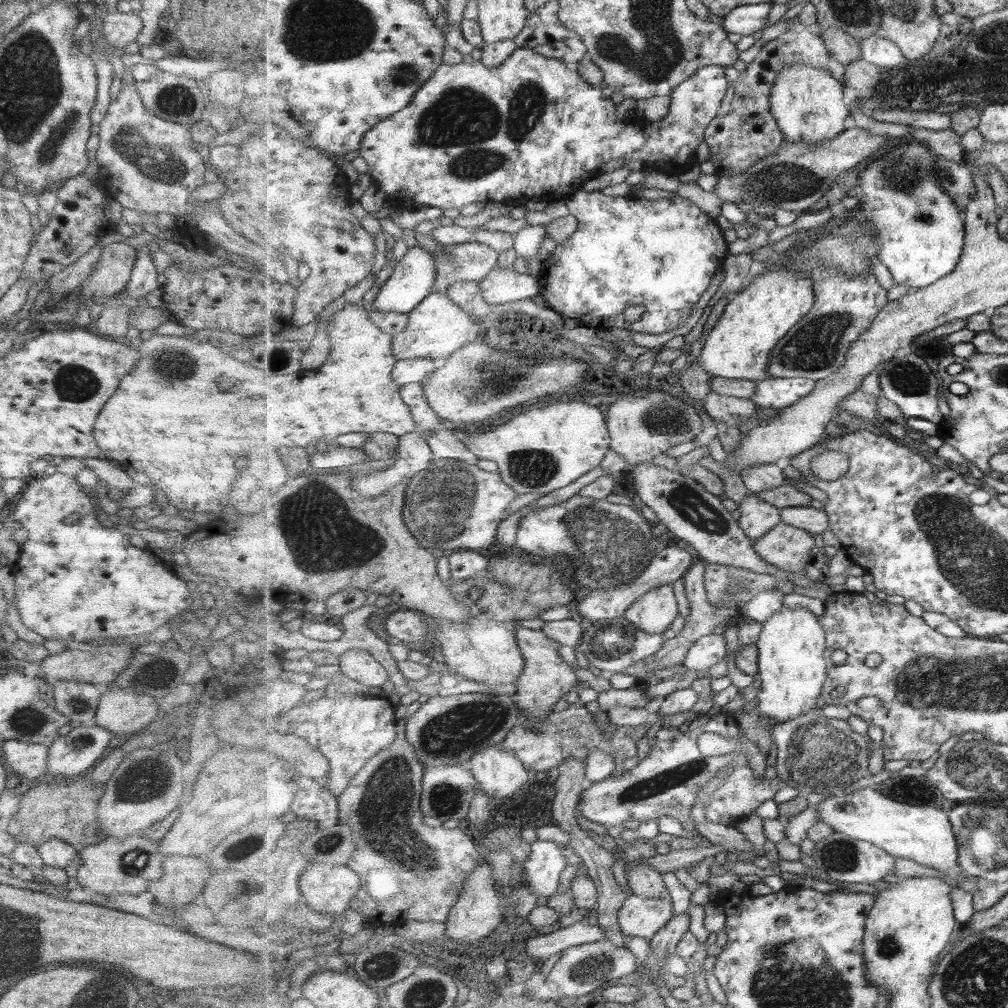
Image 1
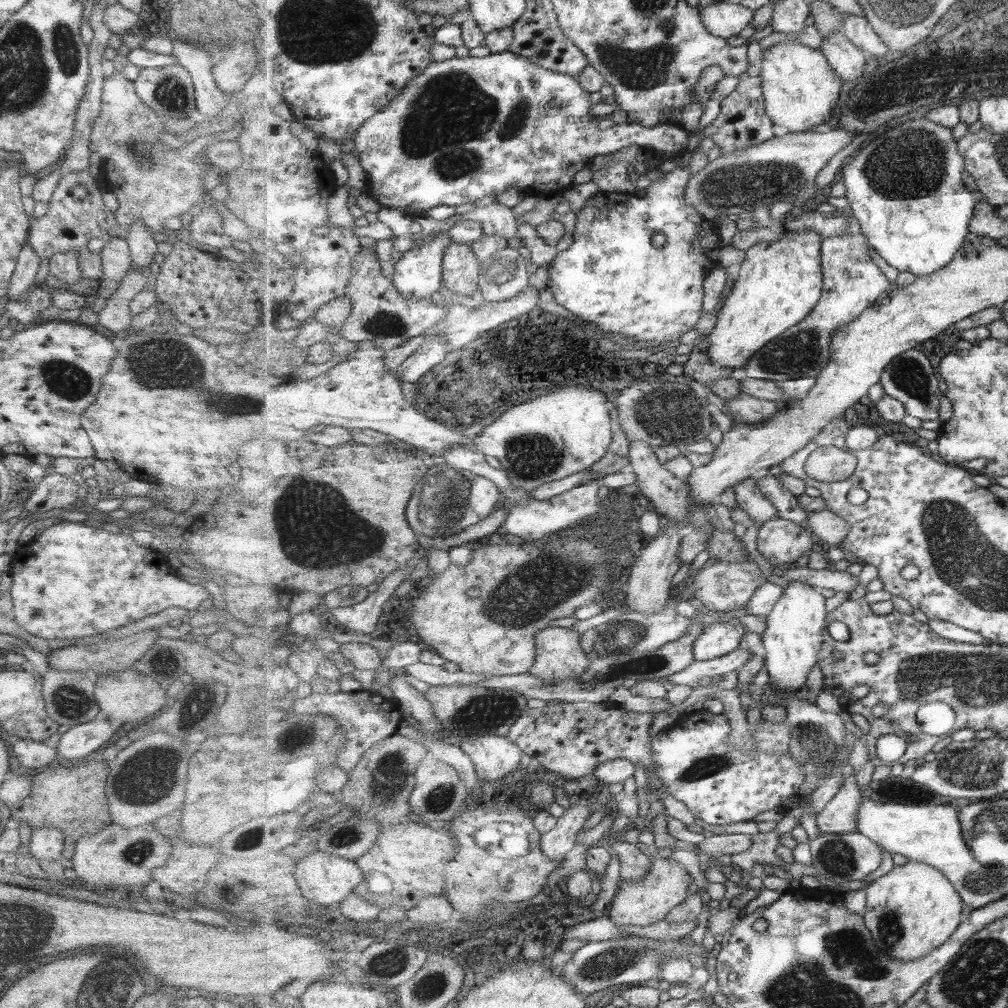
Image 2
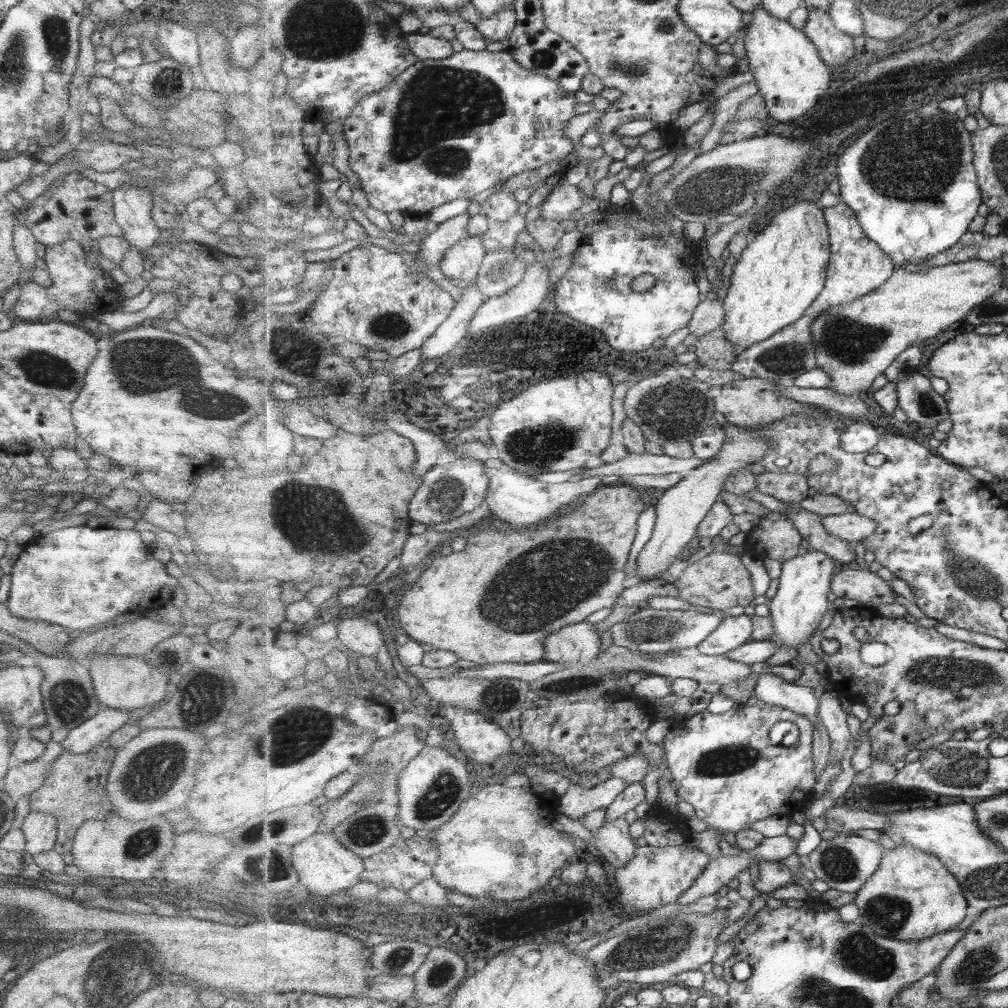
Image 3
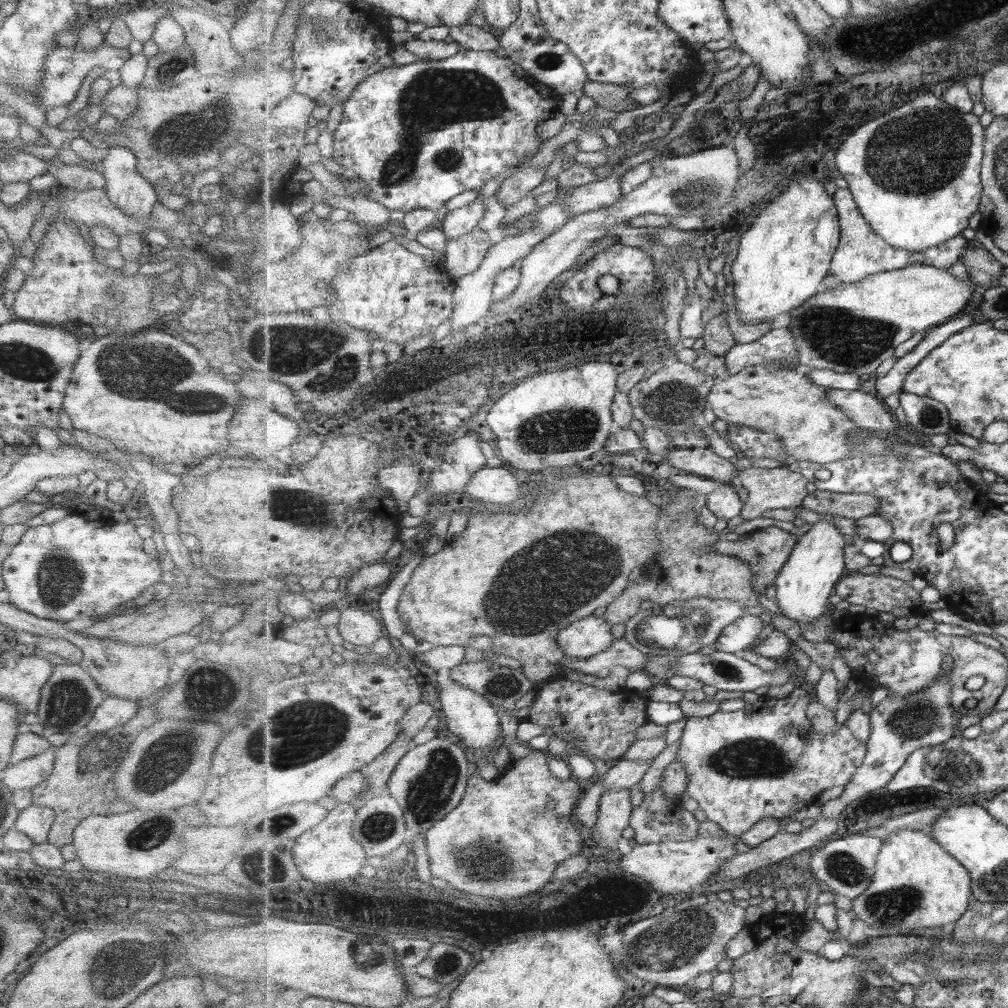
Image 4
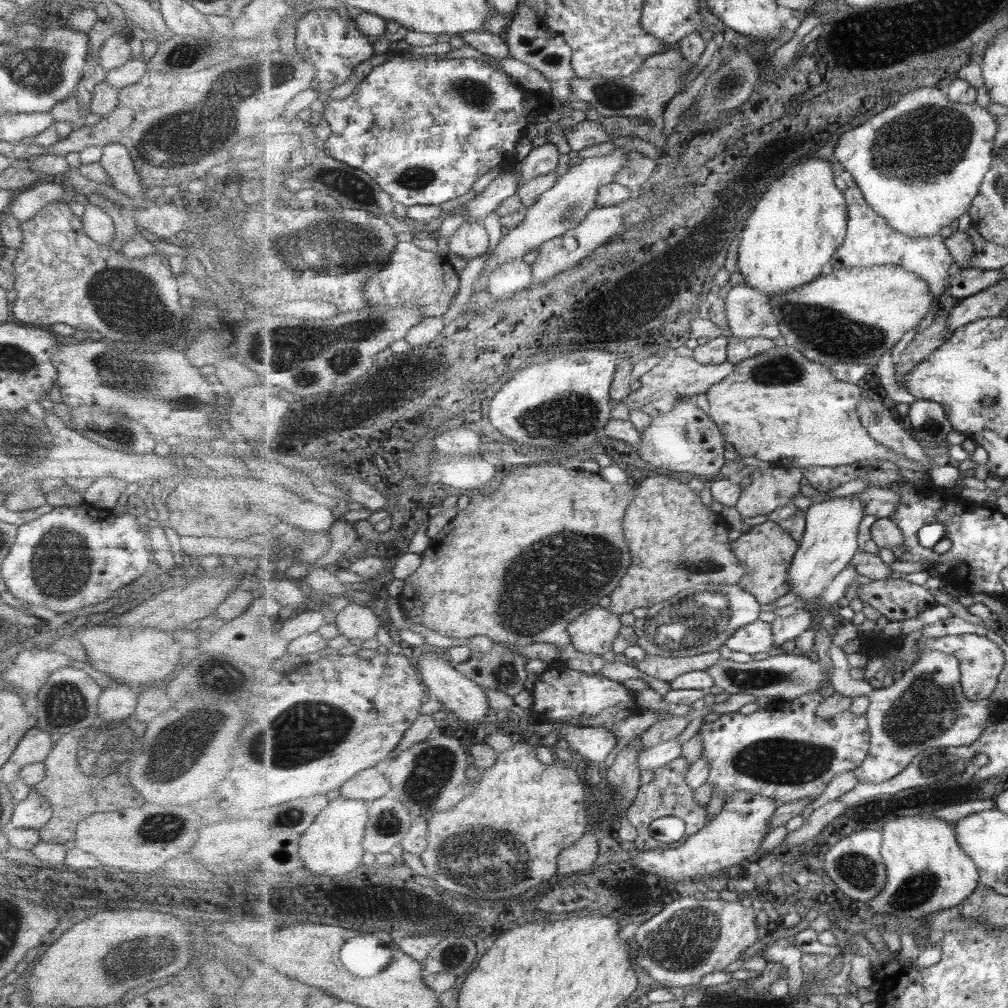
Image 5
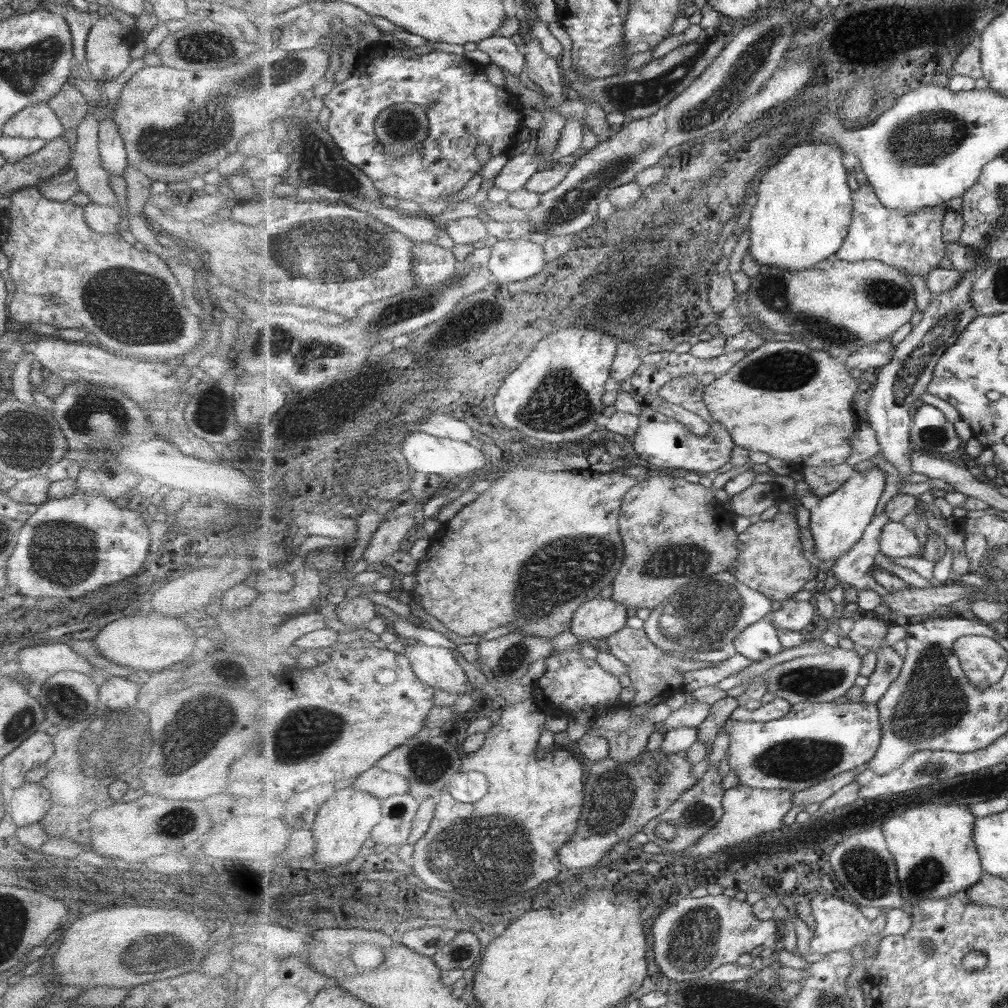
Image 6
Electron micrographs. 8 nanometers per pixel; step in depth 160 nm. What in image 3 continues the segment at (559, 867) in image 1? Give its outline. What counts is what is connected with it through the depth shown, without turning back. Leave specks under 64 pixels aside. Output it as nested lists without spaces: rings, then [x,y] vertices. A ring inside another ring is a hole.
[[[616,776],[603,782],[595,782],[590,789],[570,782],[566,793],[560,797],[560,812],[573,820],[578,820],[612,803],[628,786],[626,780]]]

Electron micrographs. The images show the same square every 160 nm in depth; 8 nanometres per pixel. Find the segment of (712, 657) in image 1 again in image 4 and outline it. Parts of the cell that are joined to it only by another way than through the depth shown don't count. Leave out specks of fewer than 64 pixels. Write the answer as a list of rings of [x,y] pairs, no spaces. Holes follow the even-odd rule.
[[[745,613],[743,618],[723,630],[723,636],[717,640],[716,649],[737,655],[741,650],[753,648],[753,644],[759,640],[759,634],[763,632],[765,620],[759,616],[751,616]]]

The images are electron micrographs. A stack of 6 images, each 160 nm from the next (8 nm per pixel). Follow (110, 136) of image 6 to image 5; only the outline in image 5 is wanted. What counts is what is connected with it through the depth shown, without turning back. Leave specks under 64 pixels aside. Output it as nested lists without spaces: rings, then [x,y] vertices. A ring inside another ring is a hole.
[[[110,143],[101,147],[101,157],[98,163],[107,173],[108,184],[121,195],[137,202],[137,207],[143,205],[143,186],[138,178],[133,162],[127,150],[117,144]]]

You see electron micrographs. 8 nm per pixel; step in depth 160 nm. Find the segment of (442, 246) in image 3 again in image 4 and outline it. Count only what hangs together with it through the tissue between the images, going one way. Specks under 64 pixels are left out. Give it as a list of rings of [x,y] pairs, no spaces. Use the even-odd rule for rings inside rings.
[[[491,196],[491,200],[487,200],[486,204],[482,204],[481,201],[484,200],[477,198],[475,202],[463,208],[448,211],[448,214],[440,224],[448,240],[455,240],[477,229],[486,211],[486,206],[489,205],[491,201],[494,201],[494,198],[495,196]]]

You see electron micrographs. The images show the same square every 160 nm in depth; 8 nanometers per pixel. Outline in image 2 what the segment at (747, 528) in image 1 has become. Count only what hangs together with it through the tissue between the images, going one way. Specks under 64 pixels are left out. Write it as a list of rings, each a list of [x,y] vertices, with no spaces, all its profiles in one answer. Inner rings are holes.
[[[753,478],[742,480],[734,486],[738,506],[759,526],[779,516],[778,508],[761,492]]]

